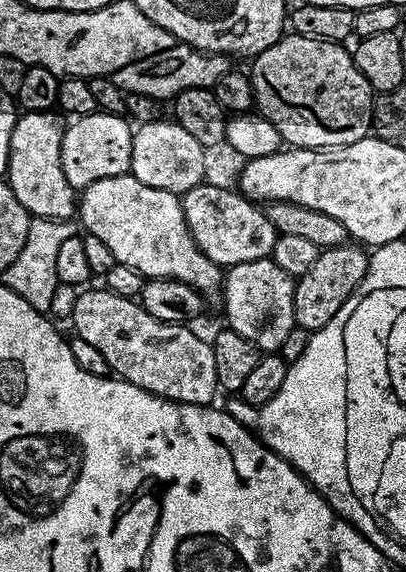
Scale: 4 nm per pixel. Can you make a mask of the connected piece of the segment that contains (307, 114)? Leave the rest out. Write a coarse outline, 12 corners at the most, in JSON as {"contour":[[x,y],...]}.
{"contour":[[283,36],[248,70],[290,148],[371,133],[375,91],[345,45]]}

